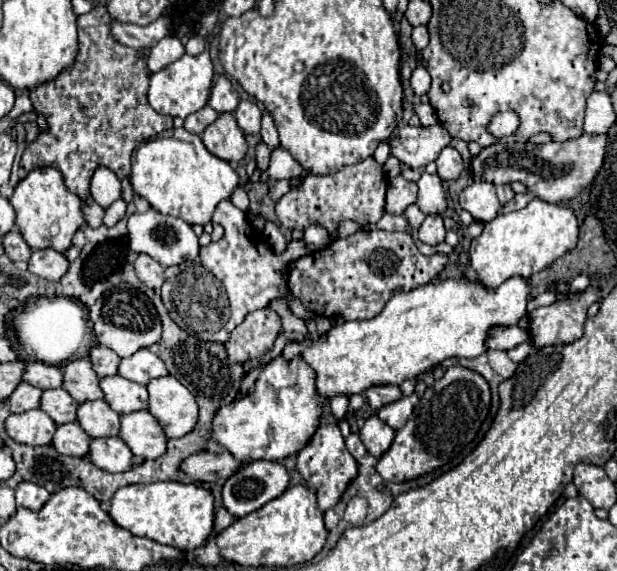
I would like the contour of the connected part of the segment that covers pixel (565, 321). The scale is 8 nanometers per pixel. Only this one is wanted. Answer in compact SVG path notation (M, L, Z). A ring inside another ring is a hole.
M588 288L584 294L572 296L564 302L554 302L546 308L536 308L530 318L530 336L534 344L546 346L554 342L572 342L582 336L586 308L594 302L600 302L600 290Z

